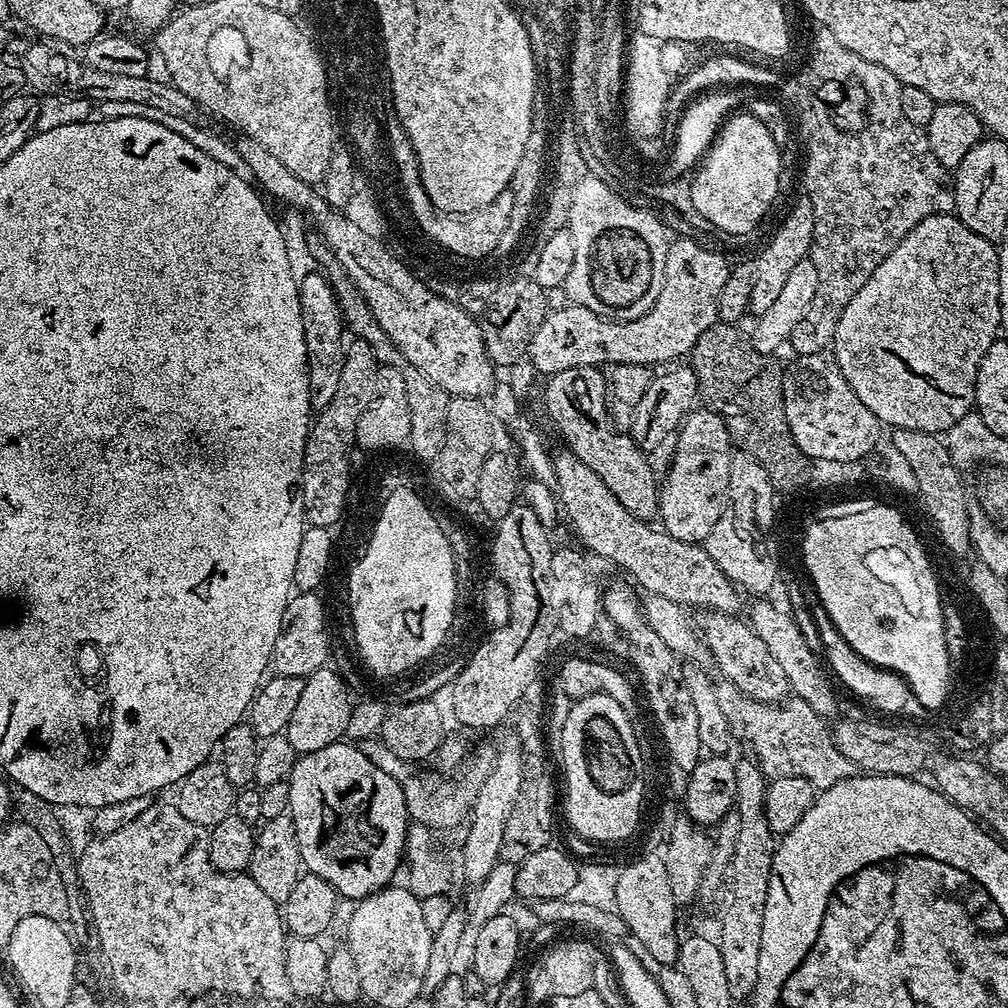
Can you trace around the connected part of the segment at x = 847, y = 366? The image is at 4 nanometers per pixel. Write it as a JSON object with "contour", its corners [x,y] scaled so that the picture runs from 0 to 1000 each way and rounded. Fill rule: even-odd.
{"contour":[[[938,212],[919,216],[867,268],[863,280],[839,304],[825,345],[839,379],[863,403],[874,422],[937,431],[946,419],[965,408],[972,360],[992,328],[989,243],[966,232],[947,213]]]}

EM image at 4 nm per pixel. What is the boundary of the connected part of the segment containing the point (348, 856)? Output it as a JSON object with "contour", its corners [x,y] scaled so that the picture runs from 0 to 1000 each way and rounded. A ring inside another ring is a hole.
{"contour":[[[334,736],[323,740],[319,744],[312,744],[311,746],[303,746],[294,755],[290,766],[286,769],[286,783],[288,784],[288,792],[286,793],[286,806],[292,815],[292,823],[296,827],[296,839],[298,840],[298,851],[301,860],[305,862],[311,869],[317,869],[323,874],[329,882],[333,884],[334,890],[356,895],[363,889],[368,889],[370,885],[388,878],[390,876],[389,868],[393,865],[393,860],[398,860],[399,854],[402,852],[402,840],[404,835],[404,819],[407,814],[407,800],[401,791],[399,780],[387,768],[381,770],[381,786],[377,786],[377,806],[381,806],[381,817],[369,817],[369,825],[365,825],[365,829],[361,829],[361,825],[357,825],[357,802],[361,802],[361,794],[365,794],[365,786],[369,786],[369,774],[377,774],[377,768],[380,764],[375,760],[371,760],[371,756],[367,756],[367,752],[363,752],[363,748],[359,748],[359,744],[352,737]]]}

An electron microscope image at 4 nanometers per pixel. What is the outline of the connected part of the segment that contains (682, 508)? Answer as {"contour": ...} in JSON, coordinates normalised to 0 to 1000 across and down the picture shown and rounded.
{"contour":[[[688,408],[675,421],[669,437],[671,449],[667,452],[667,461],[657,472],[653,484],[653,516],[658,527],[682,540],[698,537],[704,526],[708,526],[708,518],[712,518],[714,505],[720,499],[728,447],[718,417],[711,409],[697,408]]]}

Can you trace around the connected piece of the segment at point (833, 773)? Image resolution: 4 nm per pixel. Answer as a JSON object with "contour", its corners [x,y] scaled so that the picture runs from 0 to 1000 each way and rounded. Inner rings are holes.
{"contour":[[[716,673],[709,676],[709,688],[727,729],[734,731],[735,728],[759,771],[800,772],[814,786],[848,769],[849,759],[835,748],[822,723],[820,726],[817,722],[814,707],[810,706],[799,691],[788,690],[780,697],[757,697],[736,690]]]}

